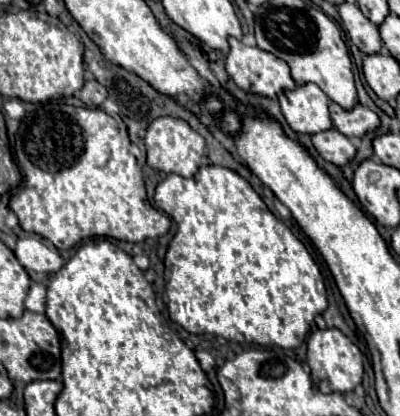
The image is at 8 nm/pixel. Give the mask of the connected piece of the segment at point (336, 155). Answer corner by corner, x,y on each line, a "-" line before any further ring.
330,129
330,131
322,131
316,133
312,137
312,143
316,147
316,151
320,153
320,157
336,167
344,167
346,163
350,163
356,155
356,149
352,145
352,141
348,137
344,137
340,131

